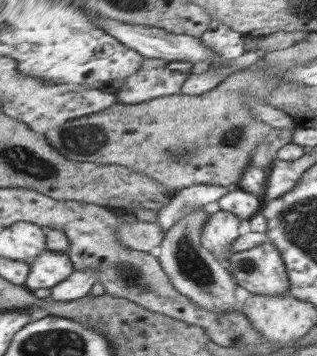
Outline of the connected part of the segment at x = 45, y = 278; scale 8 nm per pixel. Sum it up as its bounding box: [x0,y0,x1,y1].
[25,249,75,291]

